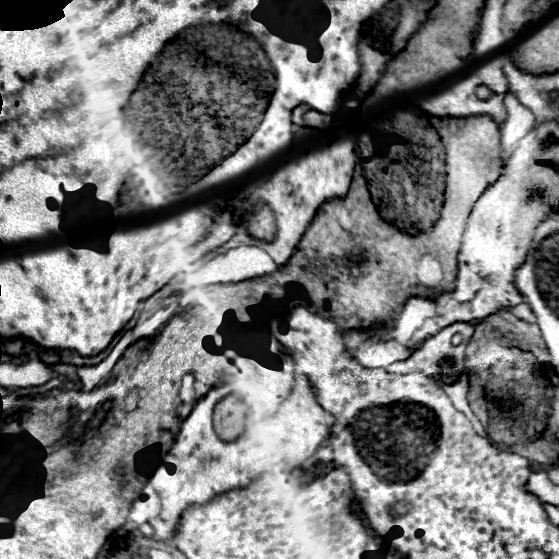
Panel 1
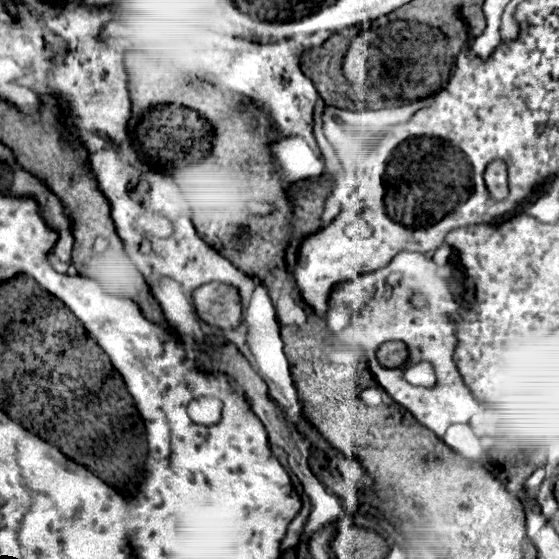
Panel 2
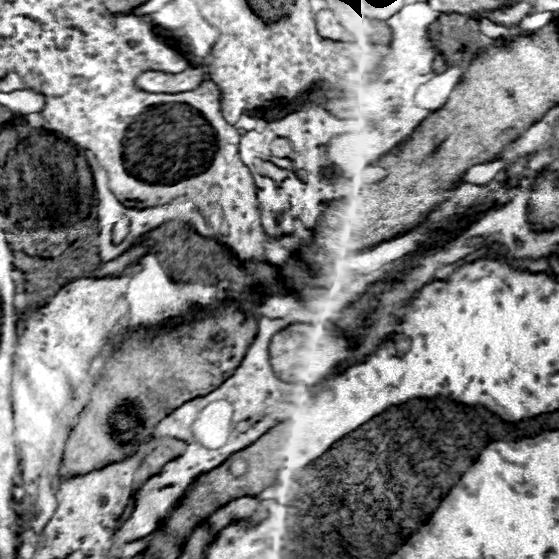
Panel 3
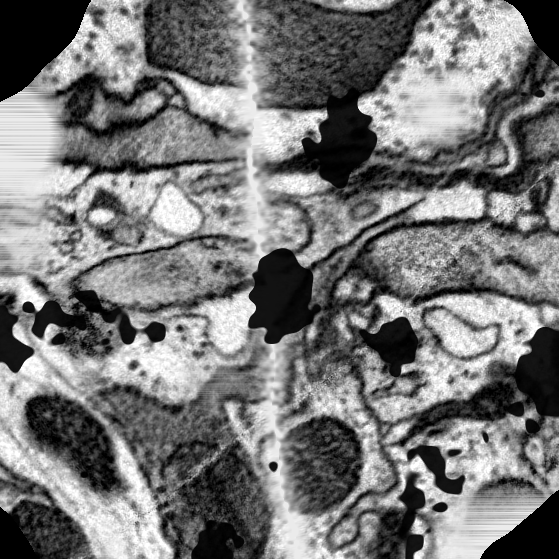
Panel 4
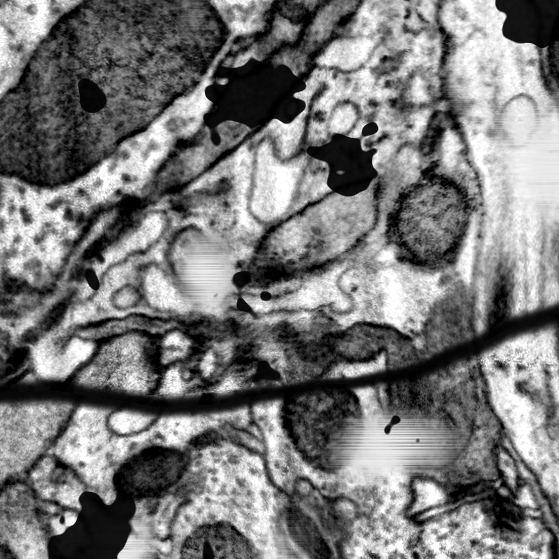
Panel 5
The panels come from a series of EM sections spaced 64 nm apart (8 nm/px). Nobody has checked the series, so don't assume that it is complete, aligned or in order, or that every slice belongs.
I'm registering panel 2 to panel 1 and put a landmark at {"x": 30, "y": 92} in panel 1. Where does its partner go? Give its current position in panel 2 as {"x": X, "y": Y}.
{"x": 2, "y": 530}

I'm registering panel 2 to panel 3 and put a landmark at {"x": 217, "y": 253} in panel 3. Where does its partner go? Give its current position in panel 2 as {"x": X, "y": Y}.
{"x": 308, "y": 233}

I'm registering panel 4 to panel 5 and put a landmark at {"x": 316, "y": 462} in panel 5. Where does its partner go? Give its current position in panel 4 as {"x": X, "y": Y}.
{"x": 342, "y": 490}

